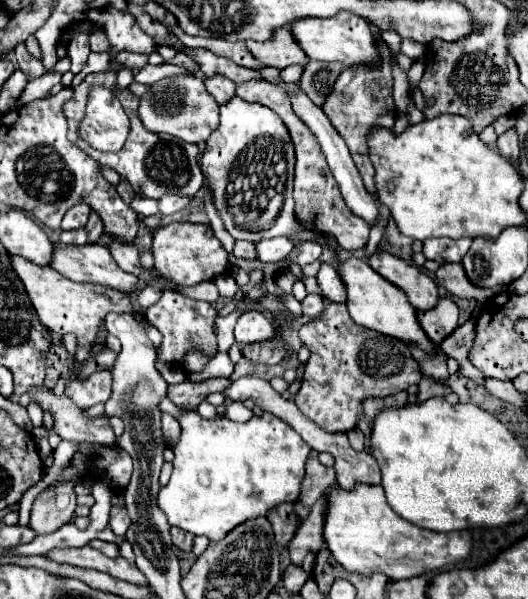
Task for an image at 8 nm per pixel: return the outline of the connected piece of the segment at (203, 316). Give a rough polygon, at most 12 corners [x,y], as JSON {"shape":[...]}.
{"shape":[[164,290],[147,308],[163,334],[159,362],[179,362],[189,344],[215,354],[209,302]]}

